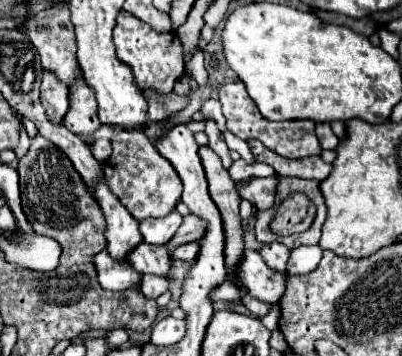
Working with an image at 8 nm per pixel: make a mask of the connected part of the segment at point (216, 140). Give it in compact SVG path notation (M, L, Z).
M206 120L206 136L208 136L208 146L220 156L220 160L222 160L222 164L226 166L226 168L230 168L230 164L232 164L232 158L230 158L230 154L228 154L228 146L226 146L226 142L224 142L224 136L222 136L222 132L218 130L218 124L214 122L214 120Z

